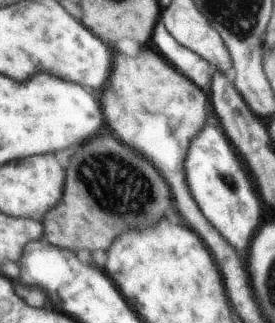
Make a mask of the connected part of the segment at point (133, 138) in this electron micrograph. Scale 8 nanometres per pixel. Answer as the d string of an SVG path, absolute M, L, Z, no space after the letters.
M147 47L139 49L135 56L127 56L116 50L114 58L114 70L109 78L111 82L107 82L107 85L99 90L99 102L103 103L102 117L105 119L105 128L115 134L121 142L127 143L127 146L139 151L139 154L148 158L158 168L159 174L165 180L168 188L171 186L171 194L175 194L175 208L181 214L181 218L187 222L187 226L191 226L191 230L195 230L195 234L199 234L199 238L203 238L203 242L207 242L207 246L211 246L211 254L215 254L215 262L219 262L219 266L223 266L223 278L233 280L239 270L237 252L231 248L231 243L228 243L226 238L215 230L214 225L205 217L201 208L194 201L182 167L185 165L186 154L189 153L190 142L203 130L203 122L205 122L203 92L199 88L195 88L186 75L175 72L171 66L167 66L155 52L151 52L151 49Z

